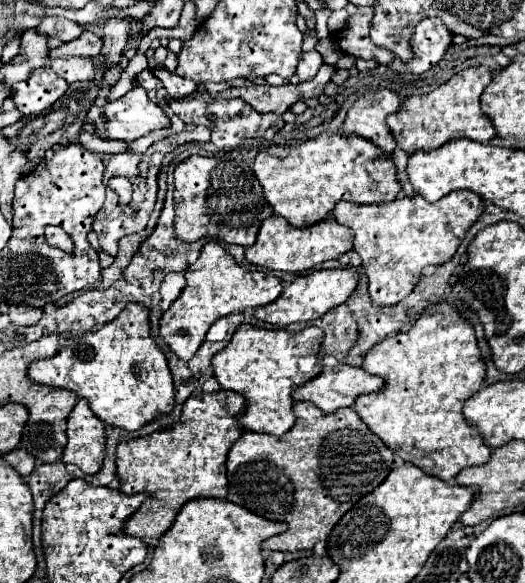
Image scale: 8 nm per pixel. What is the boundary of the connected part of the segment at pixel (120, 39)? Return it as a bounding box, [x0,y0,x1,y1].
[102,17,132,67]

